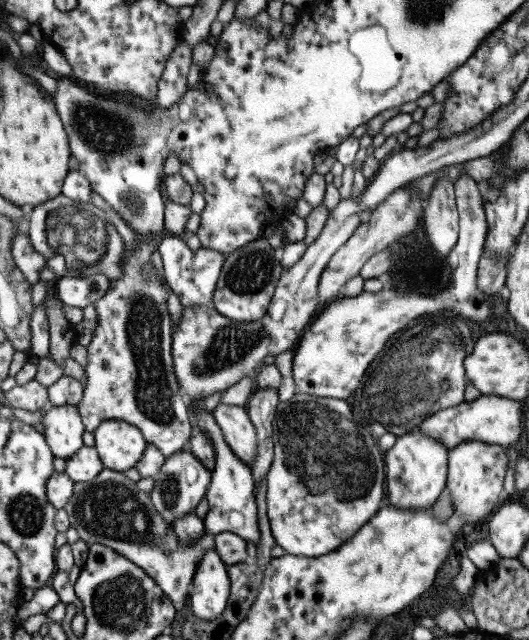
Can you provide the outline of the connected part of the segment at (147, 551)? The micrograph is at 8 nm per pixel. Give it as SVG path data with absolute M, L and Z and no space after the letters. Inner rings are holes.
M103 467L93 478L85 482L74 482L72 484L71 496L62 508L65 510L69 526L77 532L79 540L83 540L87 545L97 543L107 546L117 554L121 554L145 572L156 586L169 598L174 610L179 611L184 606L186 596L190 591L187 587L191 585L193 574L197 570L200 558L205 551L213 549L213 534L204 532L200 538L194 542L179 544L178 538L169 524L162 521L160 514L156 513L150 495L139 491L135 482L123 476L123 473L115 472Z

